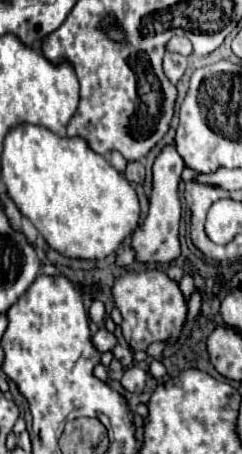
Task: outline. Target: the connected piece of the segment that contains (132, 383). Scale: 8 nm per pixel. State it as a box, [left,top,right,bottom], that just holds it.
[120,367,148,393]

